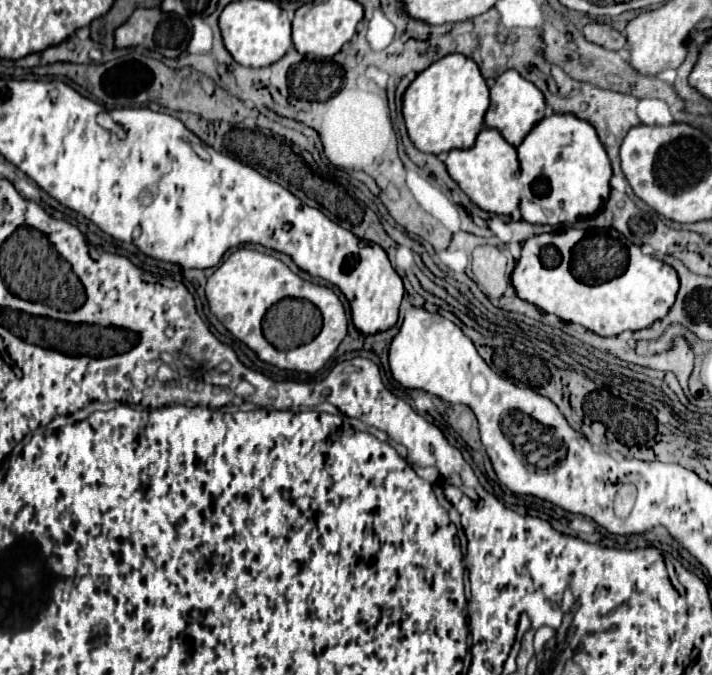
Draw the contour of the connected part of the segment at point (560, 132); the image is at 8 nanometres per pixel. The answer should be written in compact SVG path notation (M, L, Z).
M551 114L539 120L517 146L523 190L519 196L521 218L531 224L571 224L577 218L595 214L609 198L611 162L595 128L573 114Z

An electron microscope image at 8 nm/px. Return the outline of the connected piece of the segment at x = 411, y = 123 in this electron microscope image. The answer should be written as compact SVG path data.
M447 54L441 60L433 62L429 68L417 74L417 78L409 84L403 94L403 118L407 124L407 132L417 150L439 154L449 152L453 148L471 148L475 136L483 126L483 116L489 106L489 88L477 68L477 64L463 54Z

